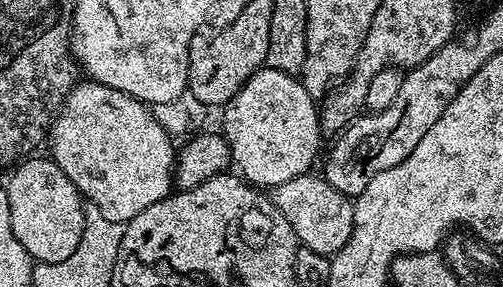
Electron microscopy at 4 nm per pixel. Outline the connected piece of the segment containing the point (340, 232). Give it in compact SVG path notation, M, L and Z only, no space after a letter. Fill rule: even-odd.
M318 174L298 175L293 177L293 181L285 181L272 187L269 198L277 205L277 209L281 209L281 217L289 221L296 240L317 253L328 257L335 256L347 244L353 233L355 209L352 200L337 189L333 189L333 185L329 185L327 180Z

